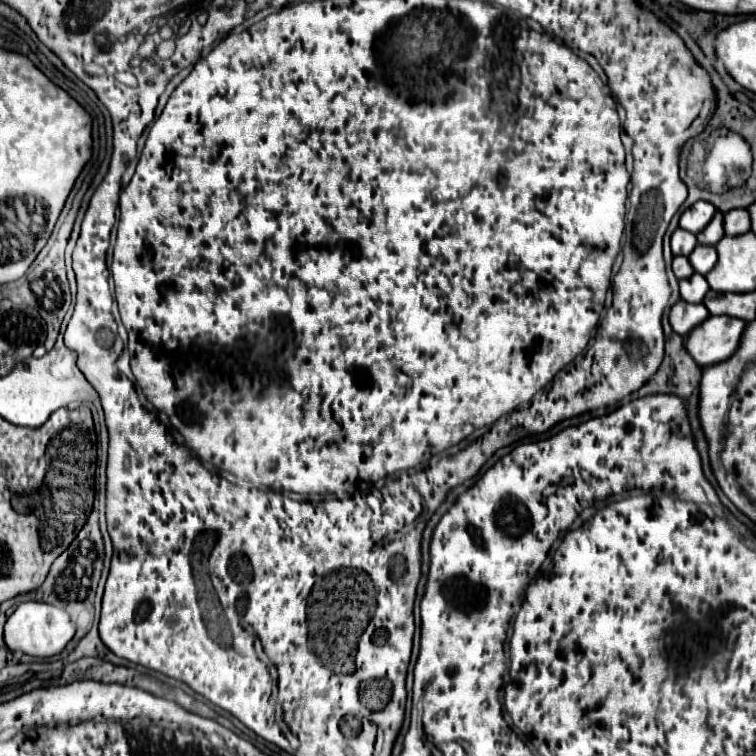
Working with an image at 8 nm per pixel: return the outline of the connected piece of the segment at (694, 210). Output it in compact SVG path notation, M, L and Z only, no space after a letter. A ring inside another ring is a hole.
M696 202L692 208L688 208L680 216L680 228L688 230L692 234L698 234L708 226L714 212L716 212L716 208L710 202Z

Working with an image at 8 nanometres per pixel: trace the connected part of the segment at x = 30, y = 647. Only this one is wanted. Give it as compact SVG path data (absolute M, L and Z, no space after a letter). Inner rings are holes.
M22 602L4 624L4 642L12 652L46 658L60 654L64 646L72 640L74 632L76 628L62 608L52 608L44 602Z

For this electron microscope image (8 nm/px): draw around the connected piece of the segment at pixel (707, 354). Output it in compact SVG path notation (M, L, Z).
M710 316L686 336L688 354L702 368L728 360L740 344L744 326L744 320L732 320L730 316Z

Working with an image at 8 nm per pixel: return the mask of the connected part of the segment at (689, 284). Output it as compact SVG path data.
M692 274L690 278L680 280L680 296L686 302L692 302L692 304L702 302L708 290L710 290L710 286L702 274Z

